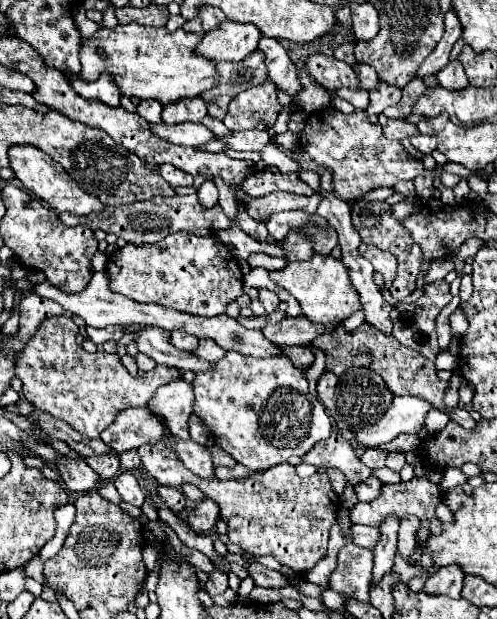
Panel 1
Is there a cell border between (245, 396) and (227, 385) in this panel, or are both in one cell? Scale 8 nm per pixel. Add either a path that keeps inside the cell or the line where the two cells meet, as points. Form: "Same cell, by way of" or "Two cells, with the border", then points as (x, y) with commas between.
Same cell, by way of (236, 389)

